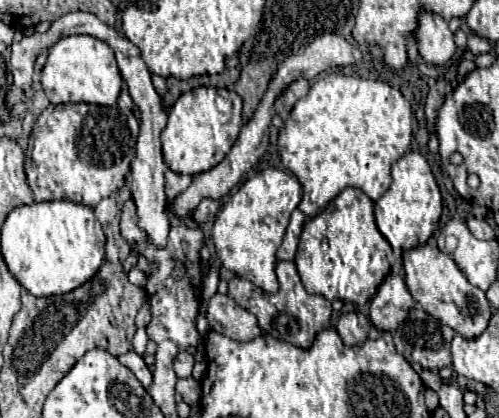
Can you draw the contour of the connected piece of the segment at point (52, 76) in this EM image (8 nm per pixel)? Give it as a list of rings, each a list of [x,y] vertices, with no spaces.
[[[68,35],[58,39],[48,51],[40,77],[42,89],[50,103],[84,101],[96,105],[114,105],[122,89],[122,77],[118,73],[112,49],[104,41],[90,35]]]

